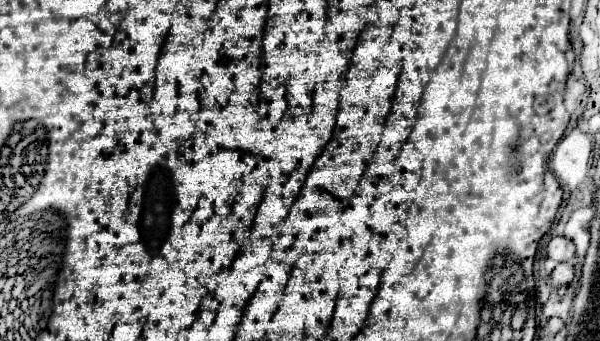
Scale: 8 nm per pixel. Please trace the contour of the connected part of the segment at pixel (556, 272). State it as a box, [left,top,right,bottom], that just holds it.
[551,263,575,285]

